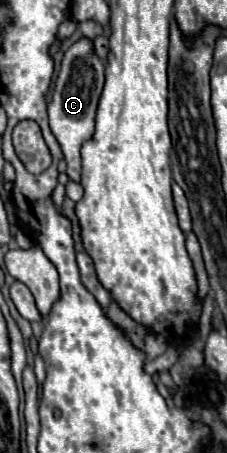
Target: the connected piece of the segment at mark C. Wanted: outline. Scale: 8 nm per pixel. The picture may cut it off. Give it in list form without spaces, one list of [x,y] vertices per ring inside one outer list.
[[[80,38],[74,42],[62,56],[60,72],[54,82],[52,100],[48,102],[48,116],[50,116],[50,130],[56,136],[64,160],[66,160],[66,174],[70,180],[80,180],[80,146],[94,134],[94,116],[96,106],[104,88],[104,64],[96,56],[92,40]]]

